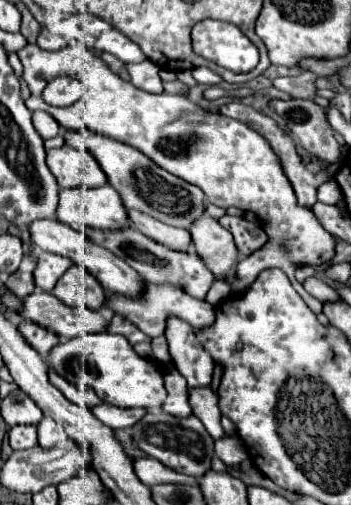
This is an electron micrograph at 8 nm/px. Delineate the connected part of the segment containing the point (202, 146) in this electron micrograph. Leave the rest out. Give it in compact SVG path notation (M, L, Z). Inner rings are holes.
M74 43L60 51L44 51L38 45L26 45L18 51L18 55L24 67L22 79L30 89L30 97L26 99L28 109L42 109L50 113L62 127L90 127L92 131L112 139L116 137L138 151L142 149L162 169L200 187L208 201L214 203L208 204L206 211L216 220L224 215L224 209L234 205L244 211L254 211L262 221L266 221L264 231L270 239L260 251L254 251L238 263L238 275L232 283L234 293L244 293L264 269L278 267L288 275L292 287L298 291L304 303L314 313L322 311L322 303L304 291L302 283L296 281L294 271L306 261L308 265L328 263L334 257L334 235L322 227L310 209L298 207L292 185L284 175L274 149L262 135L258 135L246 123L220 113L204 111L184 95L154 95L134 87L128 81L122 81L84 43ZM58 75L76 77L84 85L84 95L72 107L52 107L42 101L44 87Z

